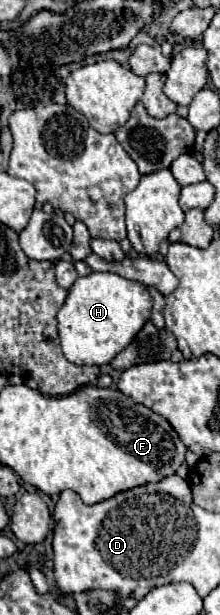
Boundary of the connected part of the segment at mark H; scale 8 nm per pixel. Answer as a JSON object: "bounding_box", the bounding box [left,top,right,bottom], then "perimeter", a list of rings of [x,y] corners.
{"bounding_box":[57,272,153,364],"perimeter":[[[91,272],[85,278],[77,278],[69,290],[63,308],[57,314],[57,328],[63,354],[73,364],[109,364],[145,326],[151,316],[153,298],[139,282],[121,278],[111,272]]]}

